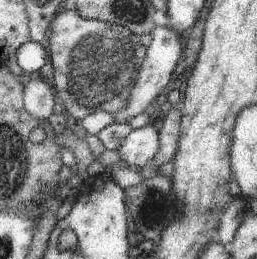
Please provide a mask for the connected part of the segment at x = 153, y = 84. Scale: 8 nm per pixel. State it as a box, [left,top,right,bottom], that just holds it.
[113,26,184,123]

